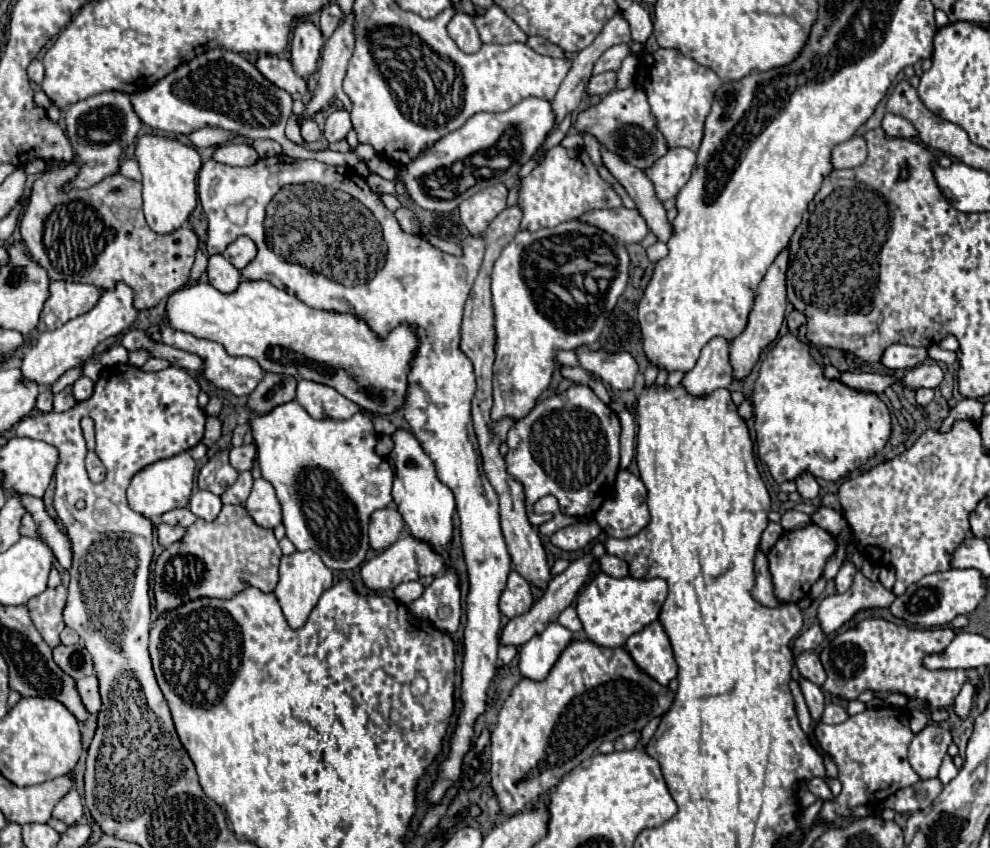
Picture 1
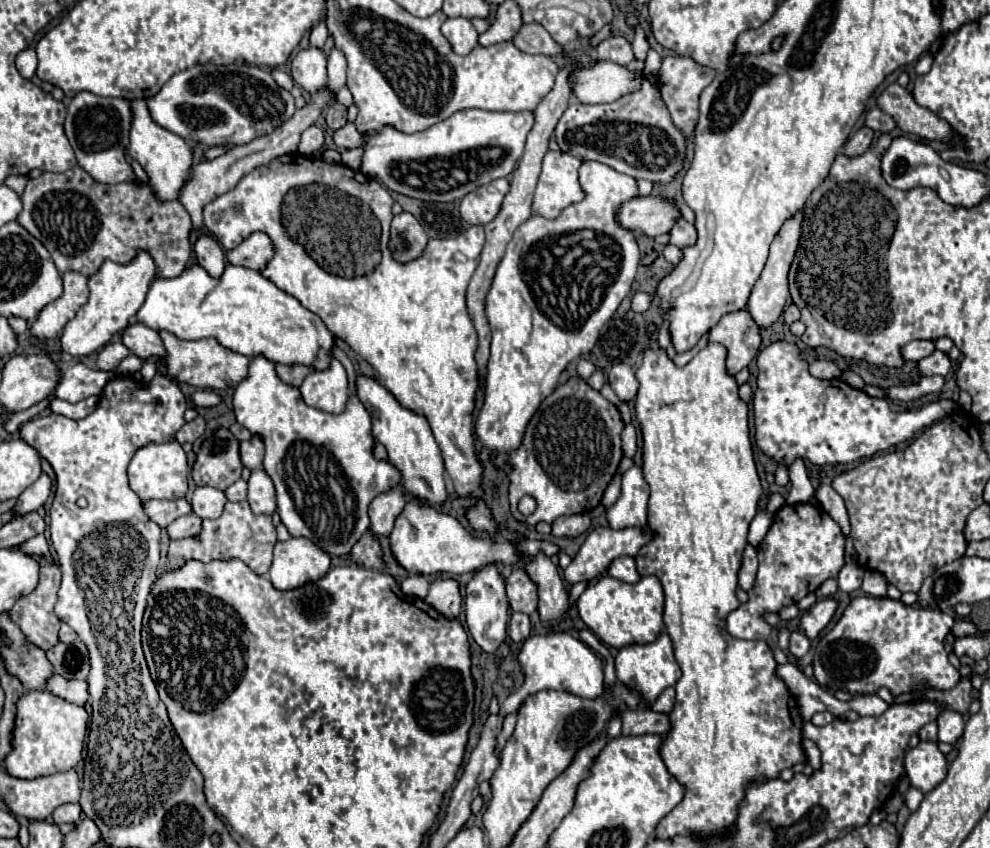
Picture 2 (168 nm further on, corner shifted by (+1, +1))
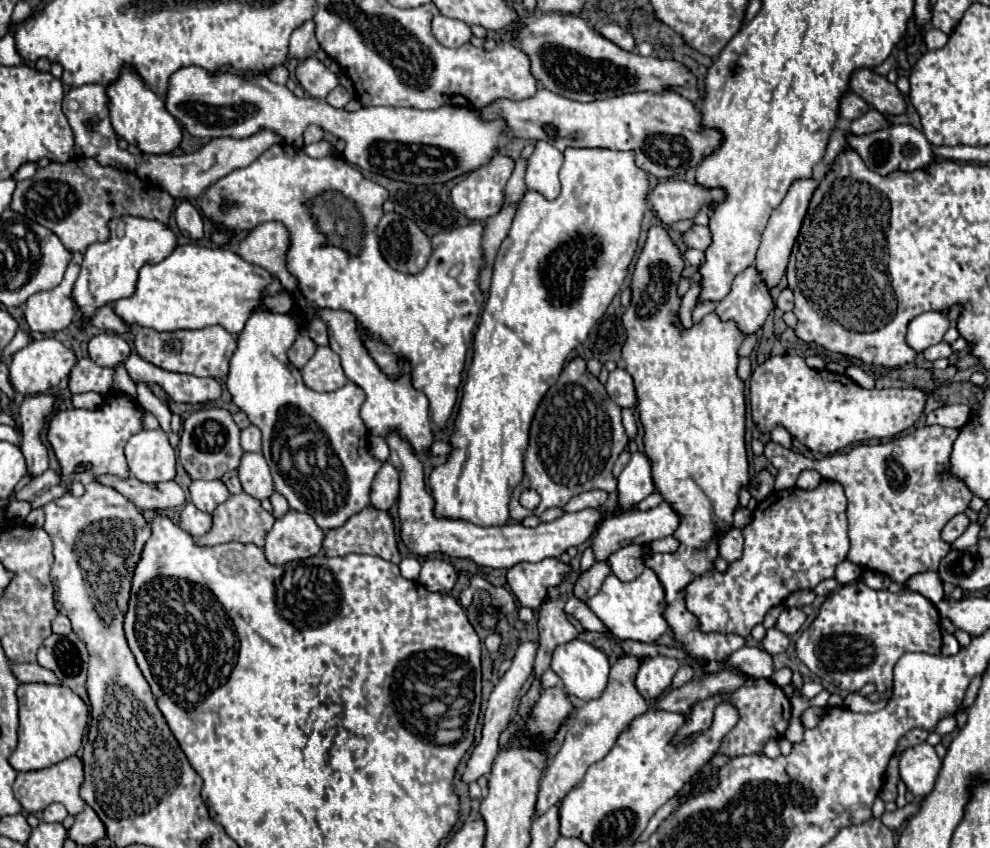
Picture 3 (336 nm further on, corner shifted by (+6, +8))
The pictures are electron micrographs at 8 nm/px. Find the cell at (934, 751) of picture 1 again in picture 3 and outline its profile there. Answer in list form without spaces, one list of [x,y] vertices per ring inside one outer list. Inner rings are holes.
[[[922,742],[914,748],[908,748],[900,758],[900,778],[906,784],[908,792],[916,798],[924,798],[932,792],[938,778],[942,760],[936,756],[934,746]]]

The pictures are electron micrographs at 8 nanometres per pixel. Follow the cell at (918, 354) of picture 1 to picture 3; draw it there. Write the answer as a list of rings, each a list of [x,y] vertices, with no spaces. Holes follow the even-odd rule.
[[[954,304],[944,312],[924,312],[916,316],[908,326],[908,336],[906,336],[908,344],[916,352],[924,352],[928,346],[942,342],[944,332],[956,326],[956,320],[962,314],[962,310],[964,310],[962,304]]]

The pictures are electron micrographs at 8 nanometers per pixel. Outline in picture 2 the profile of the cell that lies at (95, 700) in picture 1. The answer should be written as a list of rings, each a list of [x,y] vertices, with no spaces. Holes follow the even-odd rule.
[[[53,675],[47,685],[45,685],[47,691],[55,693],[57,697],[65,699],[65,701],[71,701],[75,705],[85,705],[89,701],[89,687],[87,687],[87,681],[77,681],[77,679],[65,679],[61,675]]]

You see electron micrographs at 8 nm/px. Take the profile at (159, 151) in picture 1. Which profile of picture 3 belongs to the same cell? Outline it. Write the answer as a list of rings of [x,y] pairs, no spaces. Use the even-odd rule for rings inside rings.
[[[124,64],[118,78],[106,86],[108,96],[108,112],[112,126],[118,136],[122,136],[128,144],[136,144],[144,154],[168,154],[182,140],[182,130],[176,118],[166,110],[166,104],[160,96],[156,96],[138,70],[130,64]]]

